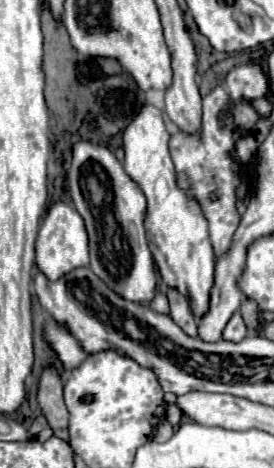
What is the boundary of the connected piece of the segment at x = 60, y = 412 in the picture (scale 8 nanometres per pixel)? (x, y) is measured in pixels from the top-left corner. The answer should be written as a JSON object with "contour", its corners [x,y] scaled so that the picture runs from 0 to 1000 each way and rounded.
{"contour":[[[168,782],[139,821],[139,863],[175,893],[182,915],[226,940],[248,940],[248,876],[226,846],[226,808],[197,782]]]}

